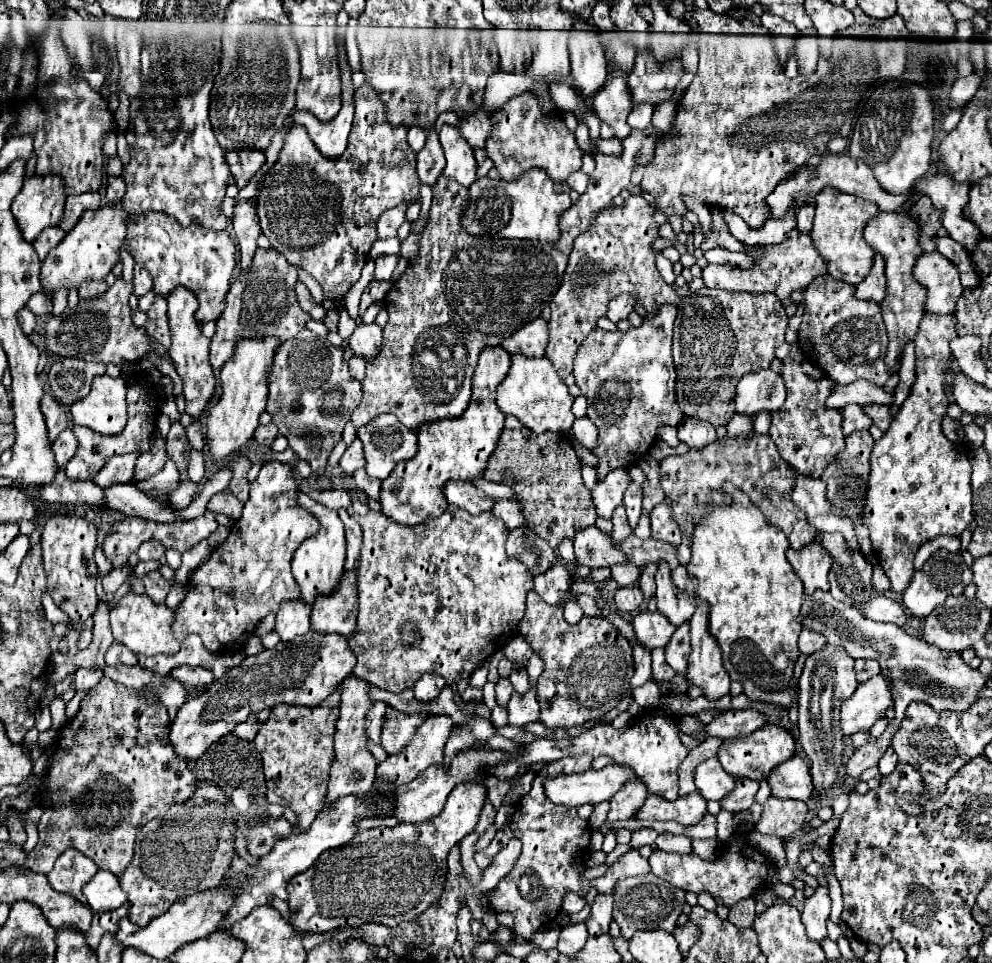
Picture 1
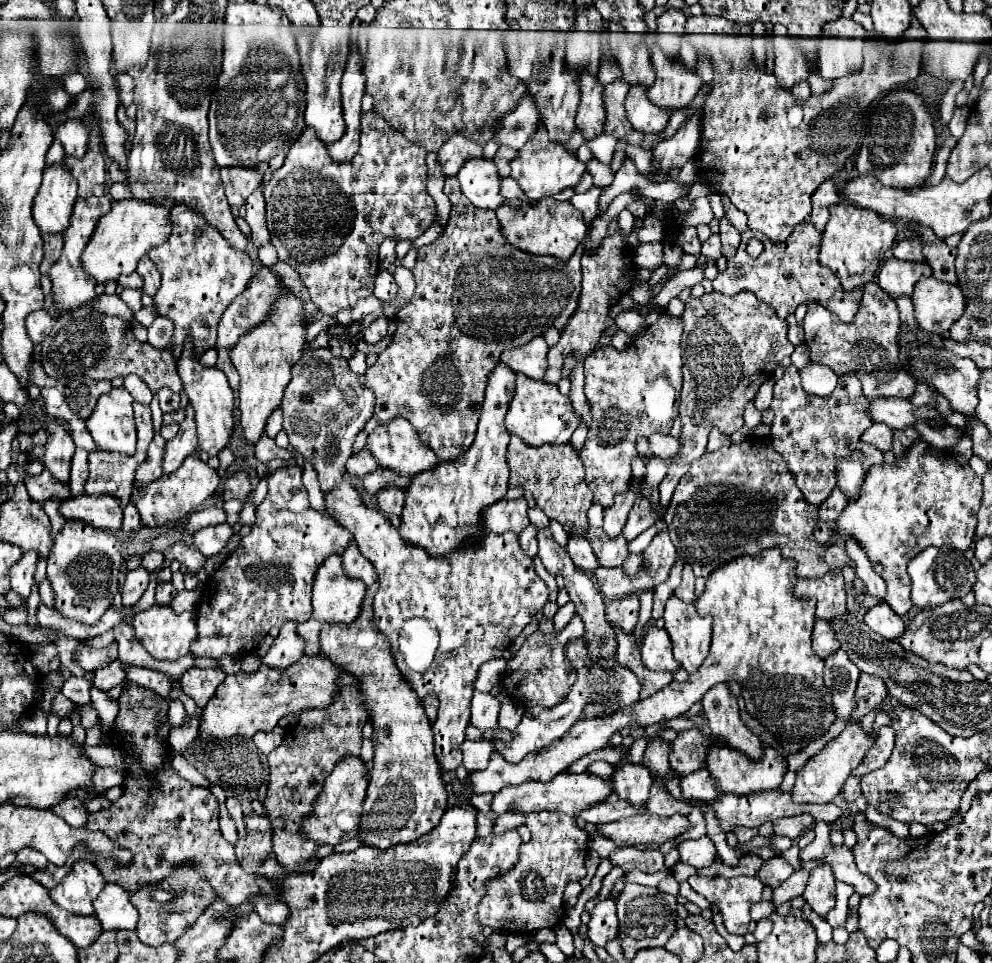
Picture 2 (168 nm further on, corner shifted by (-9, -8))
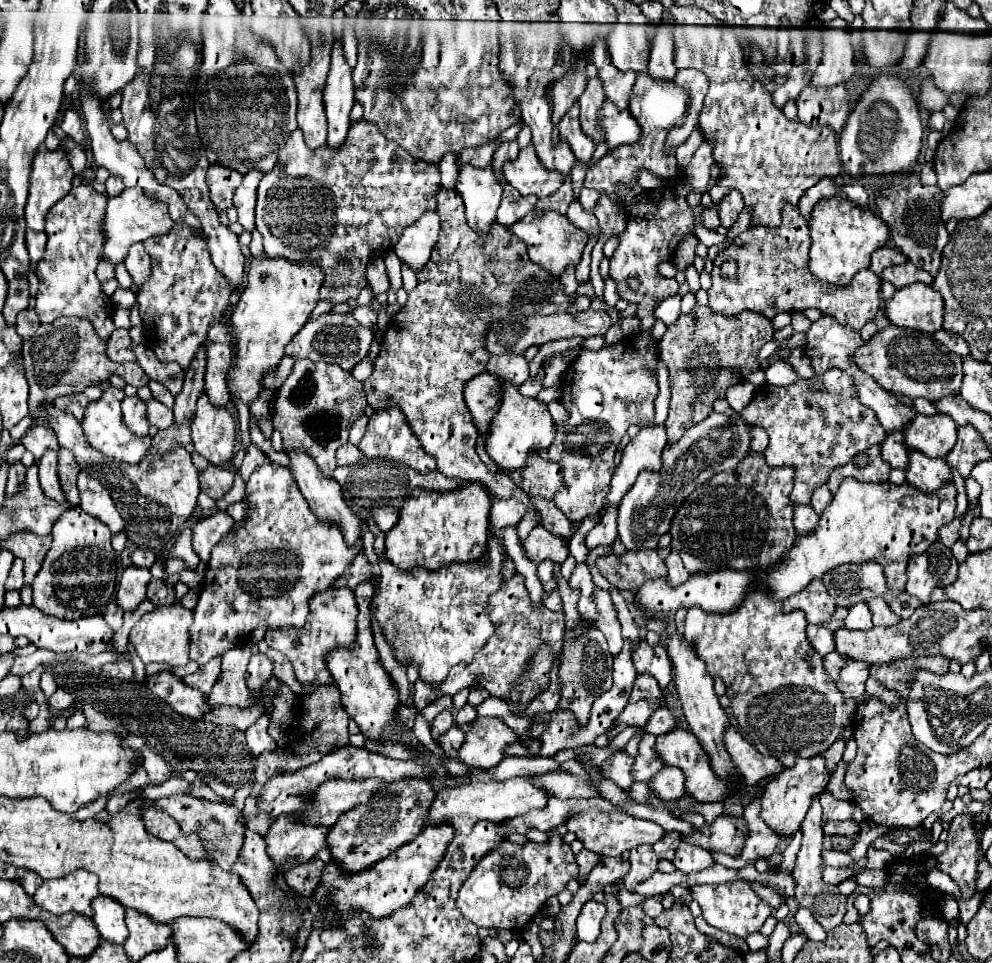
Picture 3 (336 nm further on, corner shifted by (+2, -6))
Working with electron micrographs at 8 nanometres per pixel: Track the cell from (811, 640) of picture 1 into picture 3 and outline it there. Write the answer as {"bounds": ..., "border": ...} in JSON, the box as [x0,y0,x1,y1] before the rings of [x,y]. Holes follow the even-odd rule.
{"bounds":[807,624,833,656],"border":[[[809,624],[809,626],[807,626],[807,638],[809,638],[811,646],[813,646],[821,656],[833,652],[833,632],[831,632],[829,628]]]}

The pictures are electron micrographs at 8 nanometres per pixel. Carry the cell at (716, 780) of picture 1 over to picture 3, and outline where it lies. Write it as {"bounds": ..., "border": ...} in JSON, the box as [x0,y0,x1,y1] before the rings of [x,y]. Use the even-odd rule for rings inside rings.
{"bounds":[649,768,685,800],"border":[[[661,768],[649,782],[649,792],[655,794],[659,800],[677,800],[685,794],[685,776],[677,768]]]}

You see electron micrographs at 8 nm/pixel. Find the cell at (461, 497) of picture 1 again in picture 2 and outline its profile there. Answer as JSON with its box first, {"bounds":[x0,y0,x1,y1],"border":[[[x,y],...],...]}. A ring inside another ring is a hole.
{"bounds":[480,498,530,534],"border":[[[502,498],[480,512],[480,524],[488,532],[502,534],[512,530],[520,534],[530,524],[526,510],[528,510],[528,502],[524,498],[518,498],[518,500]]]}

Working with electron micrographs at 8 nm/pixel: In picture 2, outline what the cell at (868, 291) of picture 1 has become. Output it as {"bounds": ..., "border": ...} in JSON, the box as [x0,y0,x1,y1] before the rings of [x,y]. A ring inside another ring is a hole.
{"bounds":[878,258,932,296],"border":[[[888,258],[878,272],[878,286],[892,296],[912,296],[912,288],[920,276],[930,276],[932,268],[928,264]]]}

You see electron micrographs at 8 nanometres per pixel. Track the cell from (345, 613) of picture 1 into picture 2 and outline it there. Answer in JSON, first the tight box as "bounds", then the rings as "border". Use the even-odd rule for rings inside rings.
{"bounds":[320,584,446,848],"border":[[[376,584],[366,590],[366,598],[362,602],[362,612],[352,624],[330,624],[326,622],[320,632],[320,650],[328,656],[334,664],[340,664],[348,674],[354,674],[362,682],[362,692],[368,700],[370,718],[374,722],[374,762],[370,768],[370,786],[364,800],[362,824],[360,824],[360,838],[362,844],[376,846],[376,848],[390,848],[394,844],[404,844],[418,840],[422,834],[428,834],[442,818],[446,804],[444,804],[444,780],[442,770],[434,756],[434,738],[430,720],[424,714],[422,702],[418,700],[416,692],[400,678],[400,672],[392,660],[390,644],[380,636],[376,626],[372,624],[372,596],[376,592]]]}

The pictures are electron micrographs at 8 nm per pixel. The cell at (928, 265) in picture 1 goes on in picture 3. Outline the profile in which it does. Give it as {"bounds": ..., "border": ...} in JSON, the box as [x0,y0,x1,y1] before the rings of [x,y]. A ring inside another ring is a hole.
{"bounds":[883,284,943,332],"border":[[[909,284],[885,300],[883,312],[893,326],[935,332],[943,324],[943,298],[931,286]]]}

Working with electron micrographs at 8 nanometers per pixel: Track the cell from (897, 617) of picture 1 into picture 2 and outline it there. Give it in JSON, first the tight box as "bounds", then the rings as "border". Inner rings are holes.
{"bounds":[864,604,904,638],"border":[[[878,604],[868,610],[864,616],[864,622],[868,624],[870,630],[878,632],[884,638],[900,638],[904,634],[904,622],[902,618],[888,606],[888,604]]]}

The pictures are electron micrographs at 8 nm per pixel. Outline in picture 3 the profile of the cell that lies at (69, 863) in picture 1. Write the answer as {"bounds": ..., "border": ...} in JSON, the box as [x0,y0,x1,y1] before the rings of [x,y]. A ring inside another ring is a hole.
{"bounds":[33,870,97,918],"border":[[[77,870],[73,874],[67,874],[65,878],[57,878],[57,882],[43,882],[33,900],[37,906],[49,910],[55,916],[75,912],[91,918],[91,902],[97,896],[97,876],[89,874],[87,870]]]}

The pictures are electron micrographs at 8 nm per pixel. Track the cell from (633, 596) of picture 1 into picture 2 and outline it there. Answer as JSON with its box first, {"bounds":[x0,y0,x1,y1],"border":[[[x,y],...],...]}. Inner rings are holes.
{"bounds":[606,594,640,632],"border":[[[636,594],[612,600],[606,606],[608,612],[608,622],[614,626],[620,626],[624,632],[634,632],[638,614],[640,614],[640,600]]]}

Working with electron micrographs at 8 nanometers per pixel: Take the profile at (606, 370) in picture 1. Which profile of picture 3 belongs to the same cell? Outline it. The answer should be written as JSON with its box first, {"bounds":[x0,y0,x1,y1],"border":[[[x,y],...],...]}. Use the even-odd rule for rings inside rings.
{"bounds":[539,332,659,522],"border":[[[651,332],[623,338],[619,344],[601,350],[583,350],[561,376],[561,404],[569,412],[565,430],[557,428],[555,442],[539,450],[539,456],[557,462],[563,470],[567,490],[553,496],[555,506],[571,520],[581,522],[601,510],[615,472],[613,456],[631,424],[653,424],[653,402],[659,394],[657,386],[657,342]]]}

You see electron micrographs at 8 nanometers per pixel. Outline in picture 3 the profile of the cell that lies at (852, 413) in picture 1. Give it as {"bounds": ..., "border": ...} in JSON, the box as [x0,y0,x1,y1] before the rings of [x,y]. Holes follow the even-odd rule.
{"bounds":[881,432,909,470],"border":[[[901,432],[897,434],[889,434],[885,438],[885,442],[881,444],[881,452],[885,462],[891,464],[891,468],[903,468],[907,470],[909,466],[909,448],[905,446],[905,436]]]}

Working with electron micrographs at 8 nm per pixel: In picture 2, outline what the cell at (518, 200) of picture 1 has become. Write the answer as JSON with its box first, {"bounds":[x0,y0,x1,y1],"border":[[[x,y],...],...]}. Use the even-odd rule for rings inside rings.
{"bounds":[496,196,588,260],"border":[[[544,196],[536,202],[518,198],[506,200],[496,210],[496,218],[500,224],[500,232],[504,234],[508,244],[530,254],[552,254],[560,260],[568,260],[568,256],[572,256],[588,230],[582,214],[570,202],[558,202],[550,196]]]}

